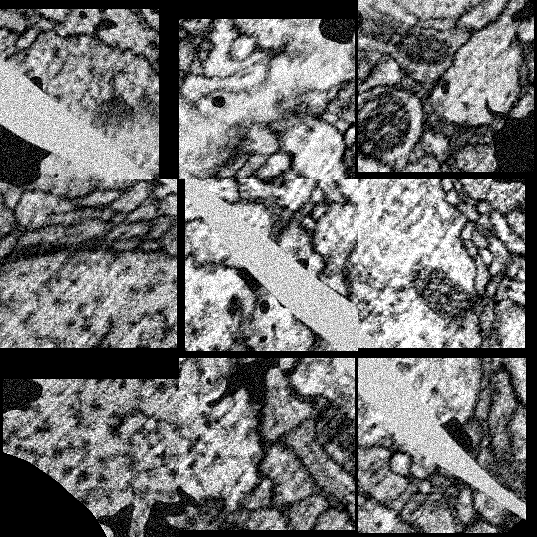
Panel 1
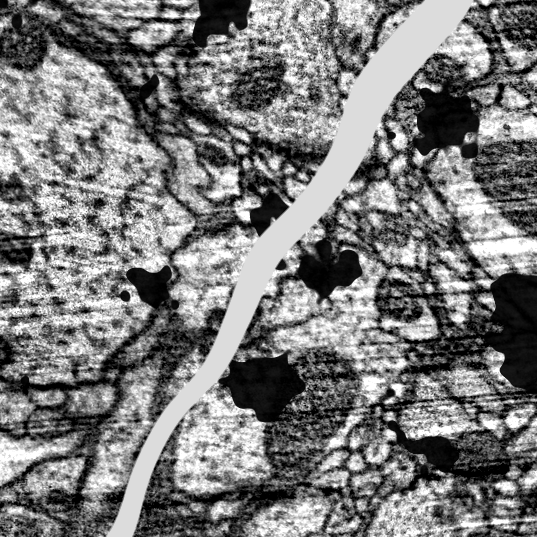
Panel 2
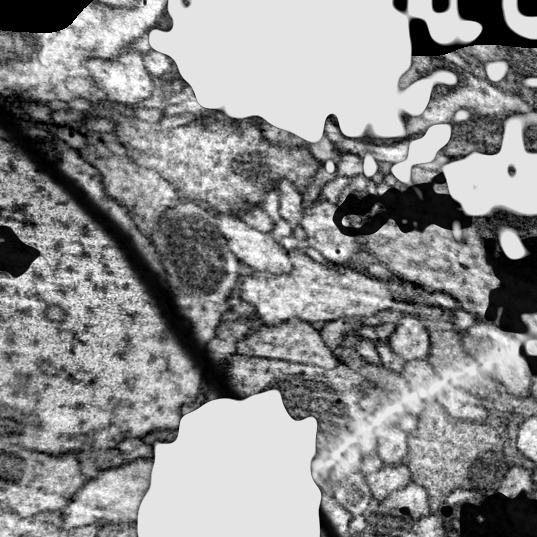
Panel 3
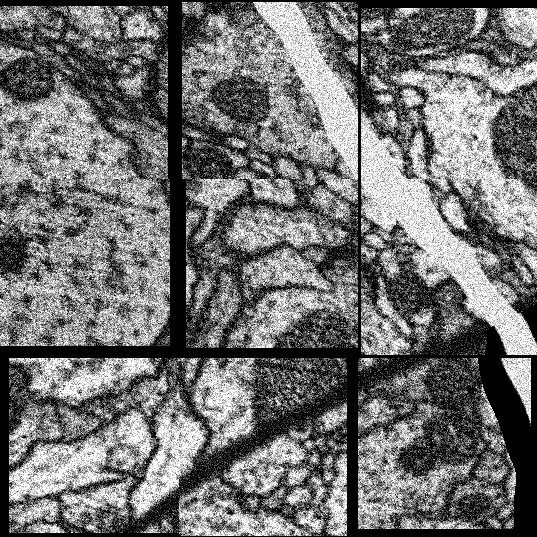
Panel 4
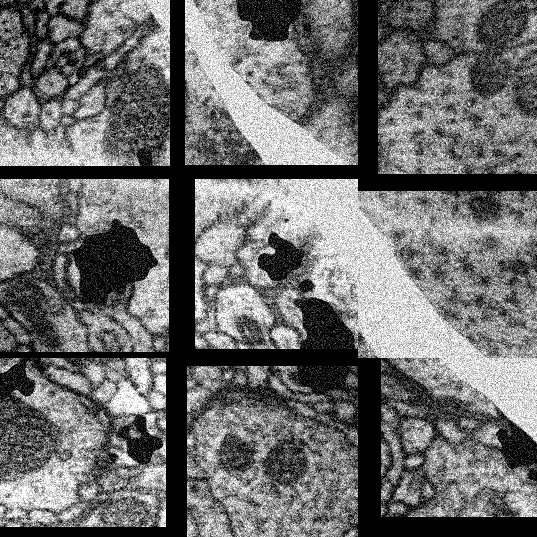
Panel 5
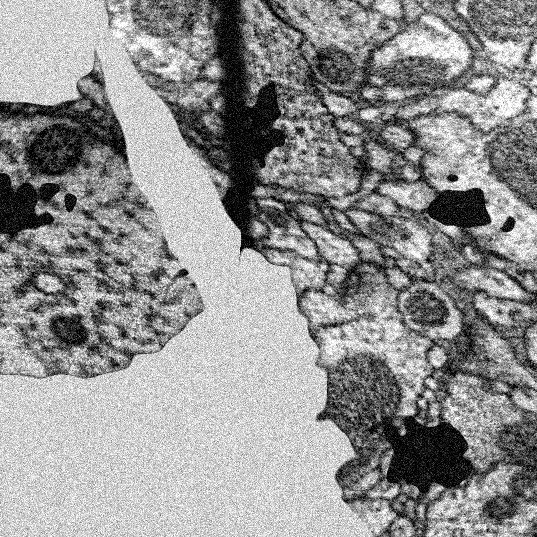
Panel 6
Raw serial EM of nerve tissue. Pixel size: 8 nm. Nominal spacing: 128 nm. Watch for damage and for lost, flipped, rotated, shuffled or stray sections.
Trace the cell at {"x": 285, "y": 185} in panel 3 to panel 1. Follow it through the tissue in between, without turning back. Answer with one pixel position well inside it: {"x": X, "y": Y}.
{"x": 278, "y": 163}

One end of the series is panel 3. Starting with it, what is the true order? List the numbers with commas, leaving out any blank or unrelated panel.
3, 4, 6, 2, 5, 1

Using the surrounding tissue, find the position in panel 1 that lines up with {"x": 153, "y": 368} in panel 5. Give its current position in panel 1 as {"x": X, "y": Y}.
{"x": 283, "y": 112}

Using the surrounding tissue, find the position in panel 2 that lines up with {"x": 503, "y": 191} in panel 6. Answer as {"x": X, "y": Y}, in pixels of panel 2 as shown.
{"x": 481, "y": 202}

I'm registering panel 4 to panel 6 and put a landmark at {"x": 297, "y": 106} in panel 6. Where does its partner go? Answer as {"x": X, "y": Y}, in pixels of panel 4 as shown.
{"x": 328, "y": 48}

